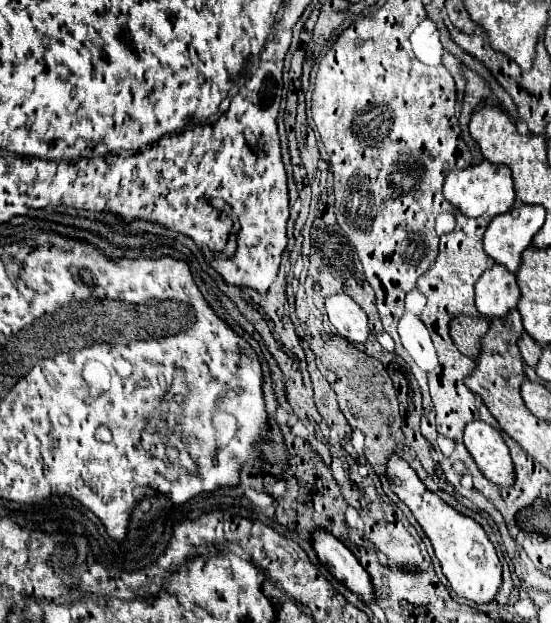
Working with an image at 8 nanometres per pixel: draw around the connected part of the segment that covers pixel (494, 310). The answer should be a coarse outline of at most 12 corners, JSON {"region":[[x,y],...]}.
{"region":[[500,263],[476,281],[480,315],[502,317],[518,305],[516,275]]}

